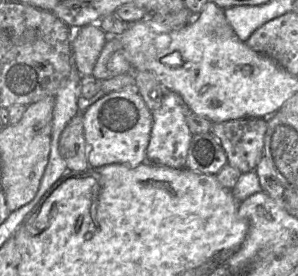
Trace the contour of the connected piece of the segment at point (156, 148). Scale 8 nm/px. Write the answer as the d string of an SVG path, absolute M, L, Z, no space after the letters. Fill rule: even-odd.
M164 89L160 107L152 111L153 124L146 161L175 169L186 167L193 135L186 120L188 110L179 94Z

